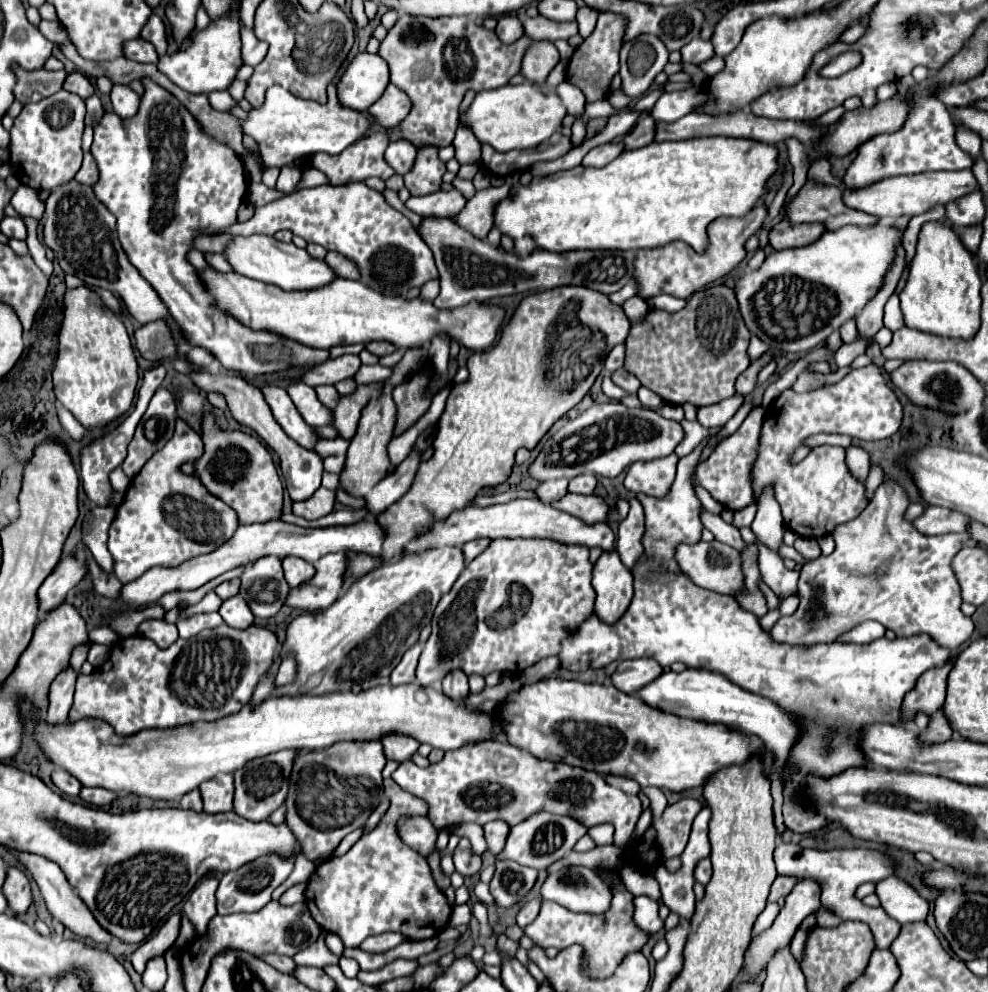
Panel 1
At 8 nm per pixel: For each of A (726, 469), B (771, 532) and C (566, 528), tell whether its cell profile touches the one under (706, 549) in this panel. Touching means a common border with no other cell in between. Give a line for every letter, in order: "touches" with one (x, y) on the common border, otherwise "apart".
A: apart
B: apart
C: apart

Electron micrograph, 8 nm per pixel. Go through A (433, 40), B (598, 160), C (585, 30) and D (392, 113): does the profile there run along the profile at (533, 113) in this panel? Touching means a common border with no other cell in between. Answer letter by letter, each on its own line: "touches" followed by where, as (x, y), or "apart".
A: touches (492, 88)
B: apart
C: apart
D: apart

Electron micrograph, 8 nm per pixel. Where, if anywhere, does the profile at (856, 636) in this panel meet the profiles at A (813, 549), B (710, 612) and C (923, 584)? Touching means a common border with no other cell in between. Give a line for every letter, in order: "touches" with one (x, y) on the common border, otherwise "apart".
A: apart
B: touches (860, 643)
C: touches (863, 622)

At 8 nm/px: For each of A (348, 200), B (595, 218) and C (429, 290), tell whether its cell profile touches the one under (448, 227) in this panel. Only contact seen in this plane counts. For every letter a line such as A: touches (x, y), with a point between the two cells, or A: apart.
A: touches (430, 250)
B: touches (585, 249)
C: touches (440, 287)

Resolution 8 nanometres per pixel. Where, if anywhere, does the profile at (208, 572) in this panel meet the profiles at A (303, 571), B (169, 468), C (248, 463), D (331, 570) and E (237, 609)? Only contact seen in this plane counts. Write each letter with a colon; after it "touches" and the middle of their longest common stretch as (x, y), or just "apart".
A: touches (298, 557)
B: touches (183, 562)
C: touches (259, 522)
D: touches (329, 553)
E: apart

